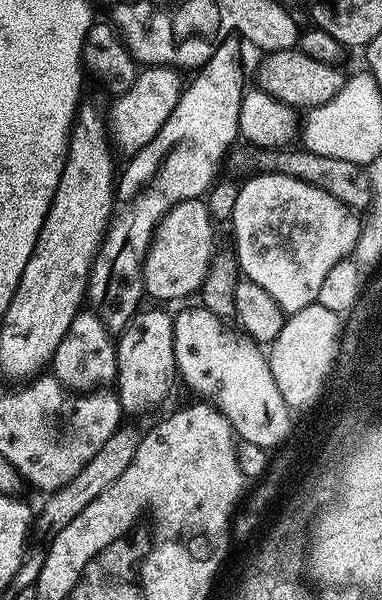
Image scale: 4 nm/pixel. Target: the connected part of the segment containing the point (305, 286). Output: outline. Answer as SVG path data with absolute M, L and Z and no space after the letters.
M256 173L249 177L252 178L245 185L239 186L230 220L236 235L236 260L241 274L247 280L258 283L258 287L263 287L282 306L285 314L291 315L302 311L302 307L316 304L318 290L326 280L326 275L336 263L355 254L362 226L353 206L345 205L340 198L302 179L281 173Z

